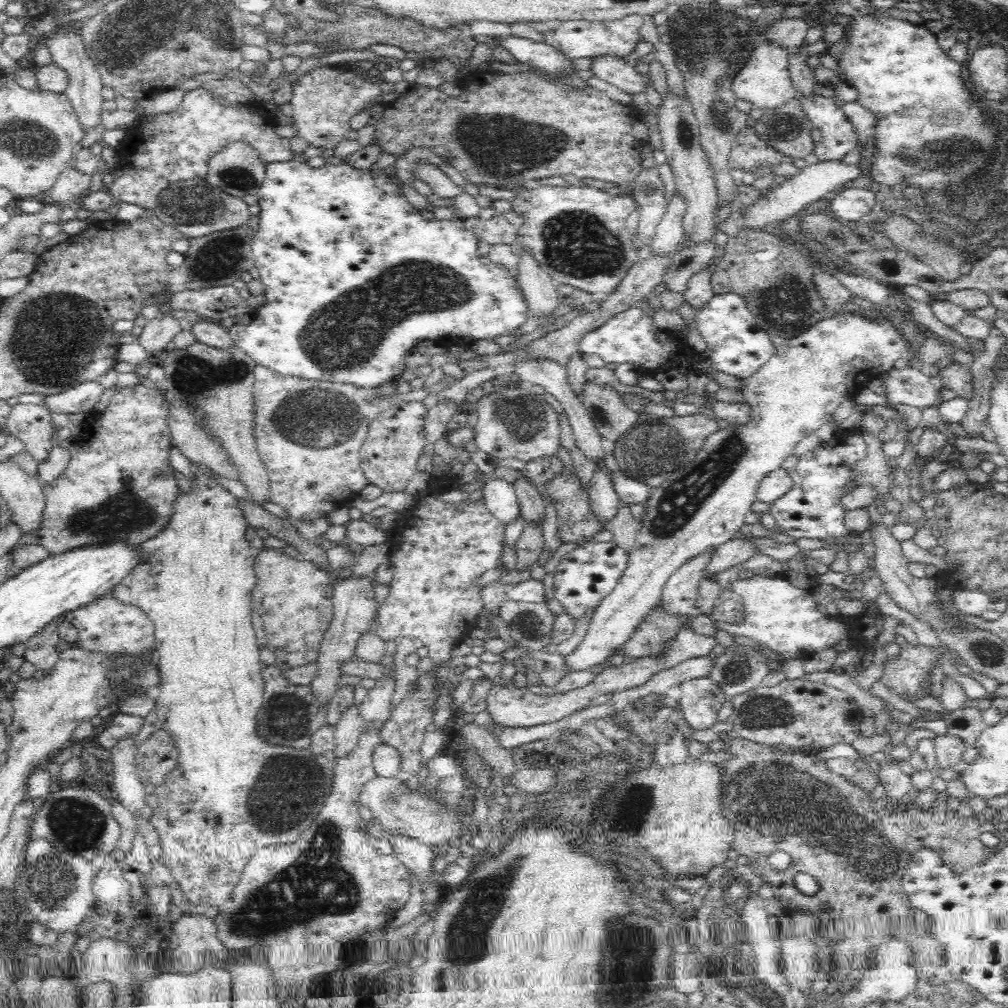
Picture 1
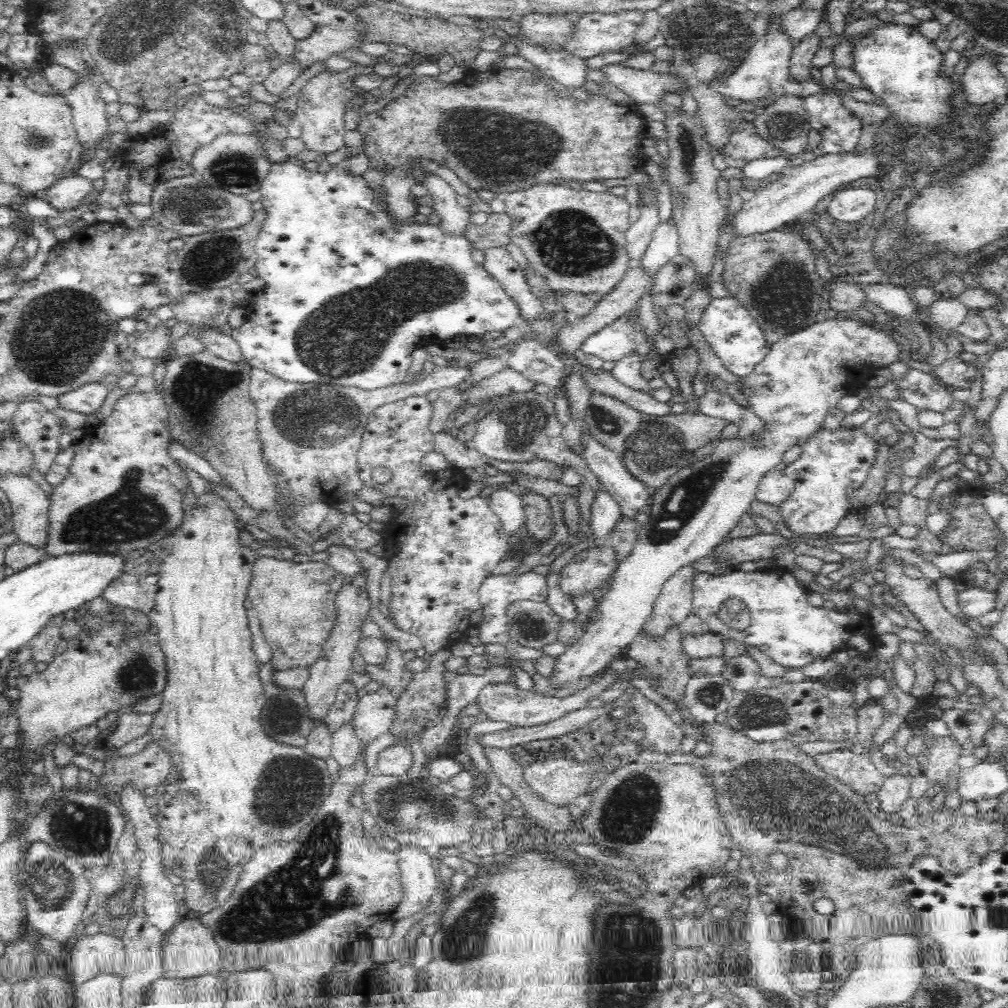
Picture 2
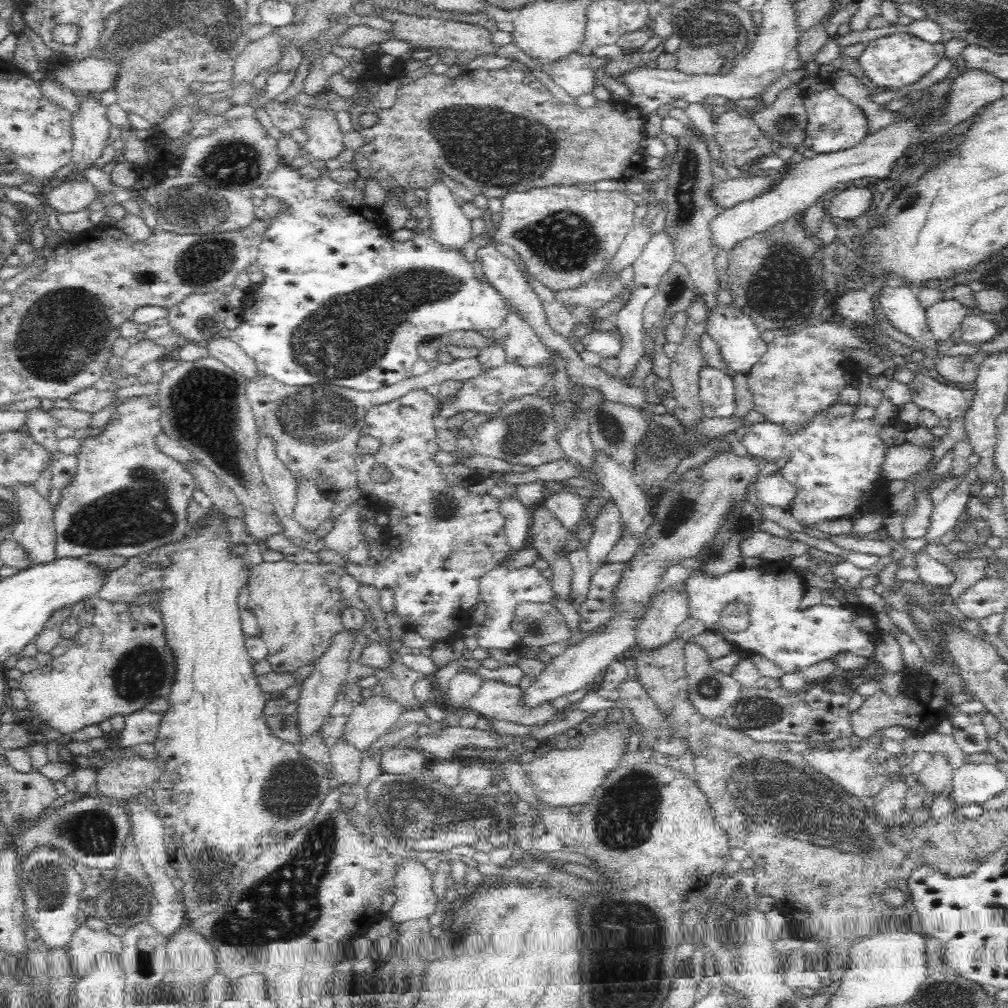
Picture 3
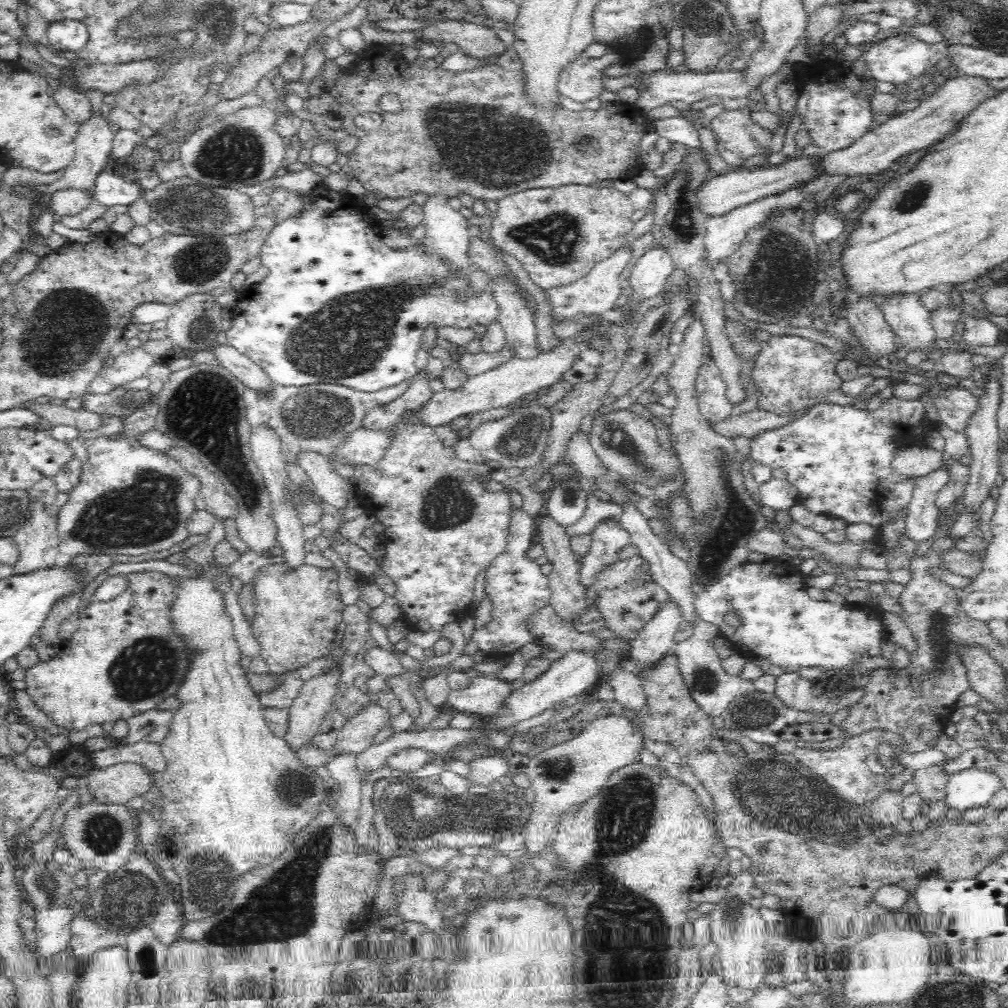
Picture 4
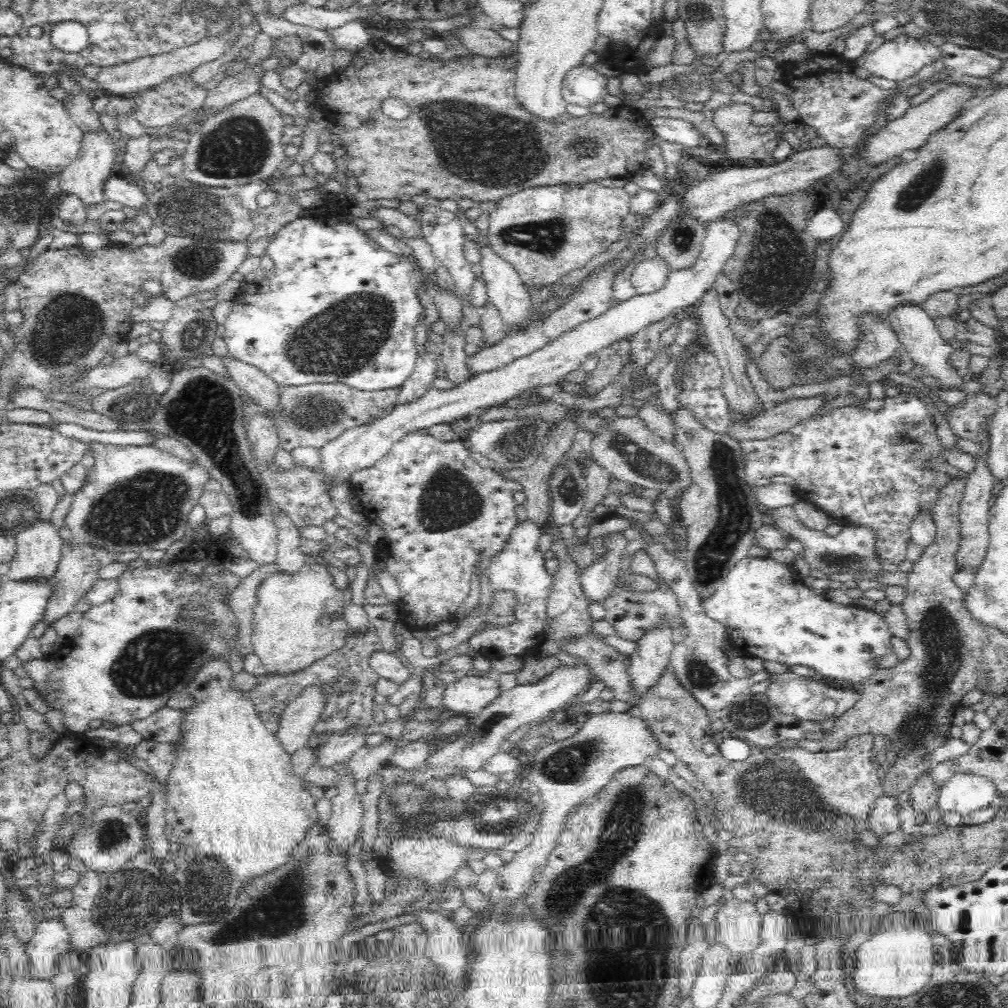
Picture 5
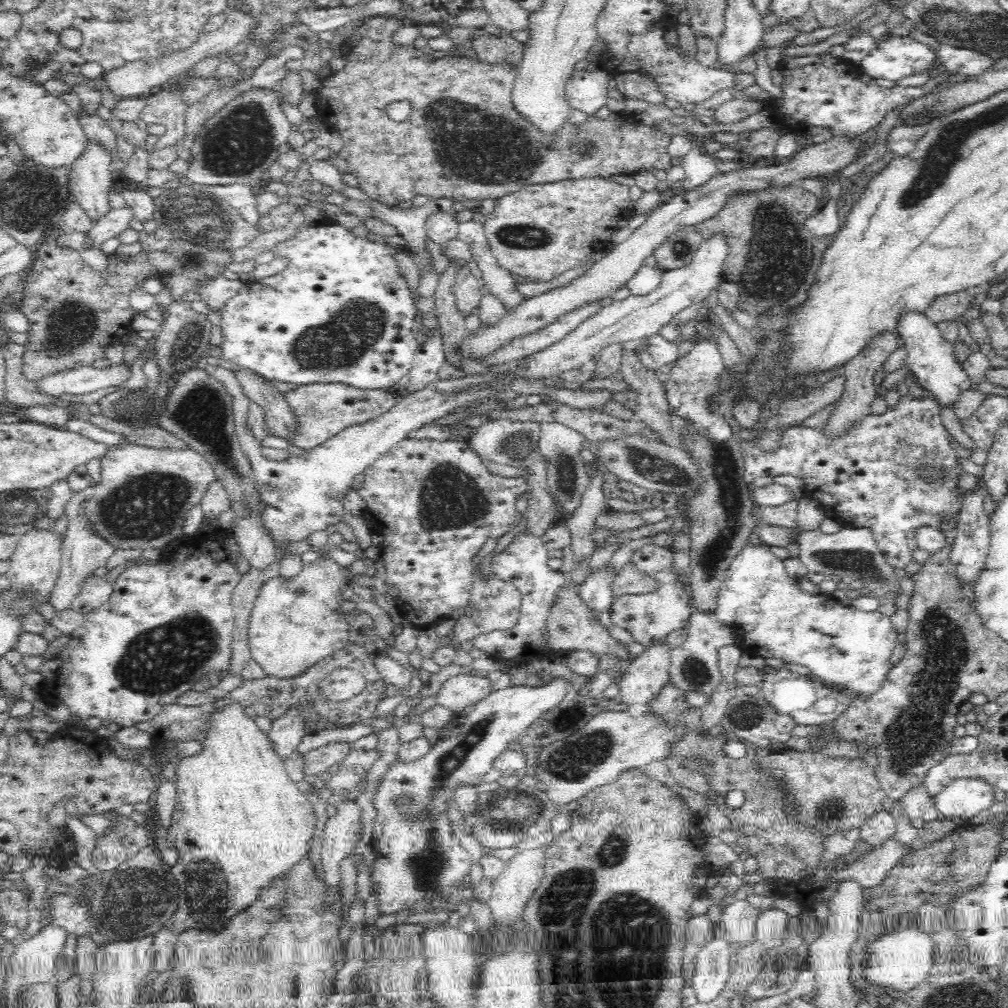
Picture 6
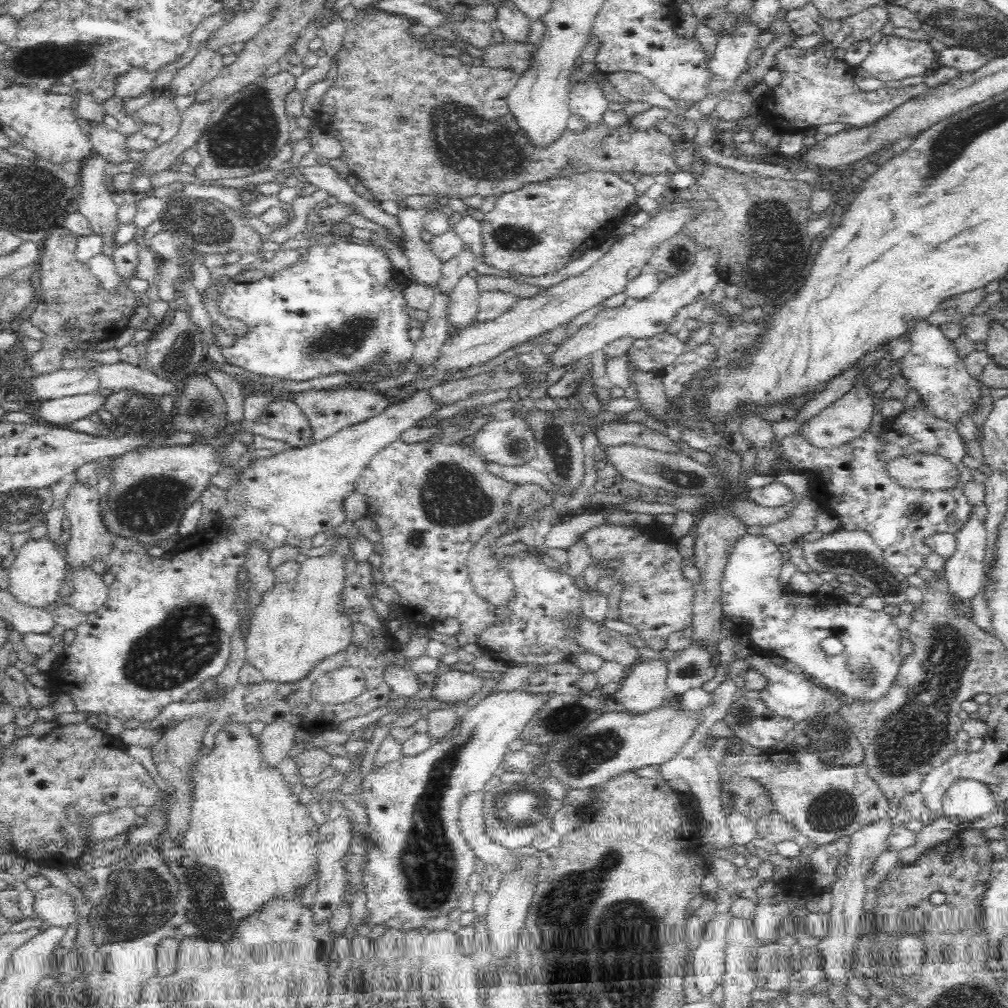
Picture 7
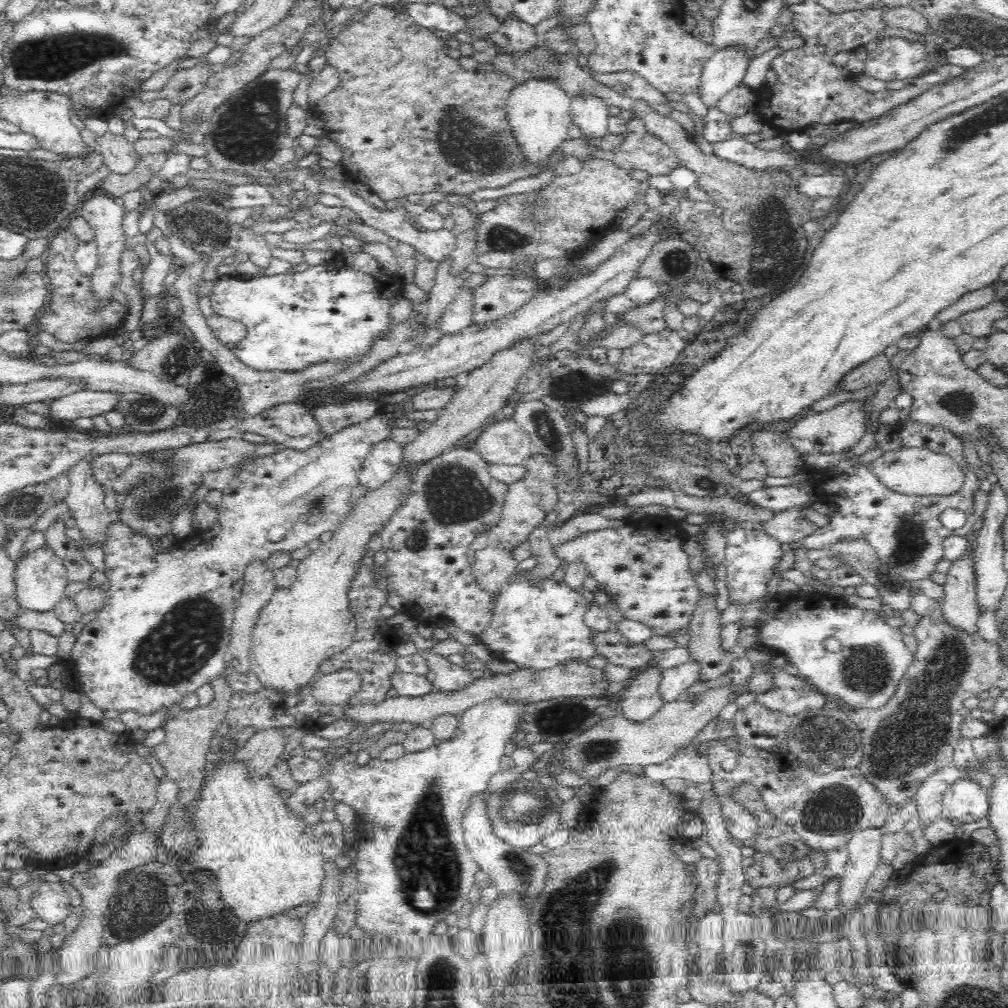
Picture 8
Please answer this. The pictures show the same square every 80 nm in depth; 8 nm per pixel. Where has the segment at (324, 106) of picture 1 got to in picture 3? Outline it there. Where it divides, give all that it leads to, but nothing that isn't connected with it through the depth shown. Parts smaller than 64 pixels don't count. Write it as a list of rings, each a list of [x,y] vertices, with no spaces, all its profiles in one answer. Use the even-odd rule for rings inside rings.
[[[298,108],[306,128],[305,148],[313,160],[332,160],[344,149],[343,133],[336,119],[336,113],[326,108]]]

